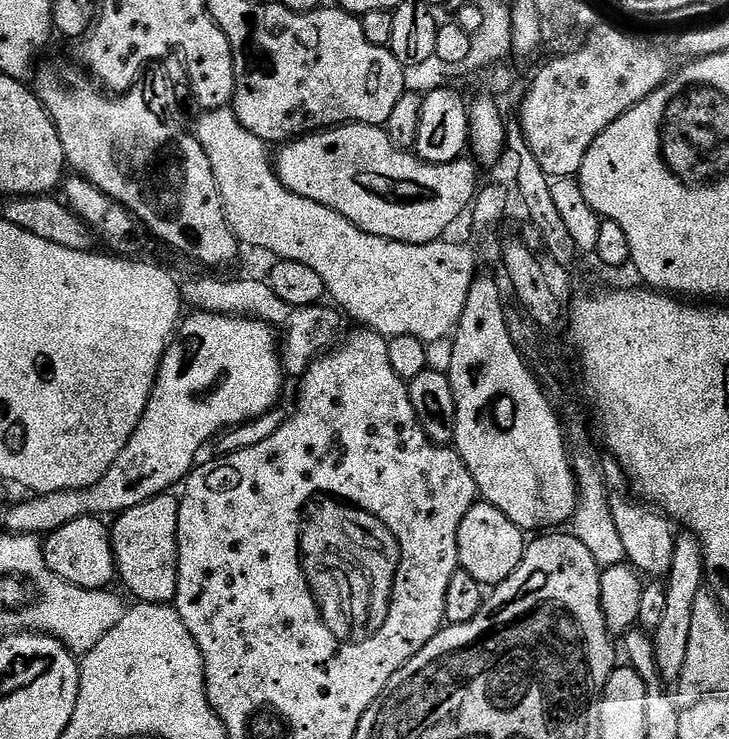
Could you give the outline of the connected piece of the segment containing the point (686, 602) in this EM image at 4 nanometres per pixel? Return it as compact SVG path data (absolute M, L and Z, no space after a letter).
M691 534L675 537L673 566L666 577L666 610L660 623L654 630L656 645L656 669L665 685L677 683L686 666L686 646L690 646L690 621L694 615L694 602L705 587L704 545Z

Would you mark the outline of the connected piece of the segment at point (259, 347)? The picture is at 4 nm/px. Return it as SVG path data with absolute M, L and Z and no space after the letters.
M193 311L176 329L168 349L160 363L160 373L150 396L150 402L130 442L118 454L114 466L93 488L78 492L55 492L49 496L29 495L21 504L12 504L4 512L3 531L23 536L43 537L83 516L108 518L146 502L155 496L165 495L176 483L179 485L197 467L196 455L208 439L219 437L241 424L266 415L281 403L280 391L284 388L286 373L282 348L274 328L260 320L246 316L230 316L222 313Z

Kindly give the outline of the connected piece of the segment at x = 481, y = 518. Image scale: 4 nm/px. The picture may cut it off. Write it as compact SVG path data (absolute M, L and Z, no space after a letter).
M477 502L462 518L462 526L458 526L458 558L460 568L485 586L495 586L506 582L514 570L518 570L518 562L522 562L522 554L526 547L526 532L520 529L502 512L487 502Z

